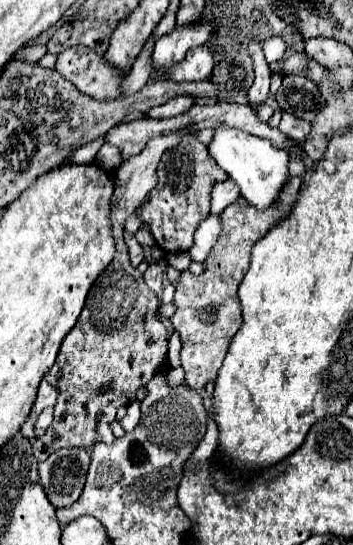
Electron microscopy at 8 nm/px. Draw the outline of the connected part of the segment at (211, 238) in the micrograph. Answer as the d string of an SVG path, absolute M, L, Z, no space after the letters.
M208 215L196 235L194 235L194 247L188 251L190 259L192 261L198 261L198 263L204 263L206 257L208 257L208 251L212 249L212 245L216 243L216 239L220 237L220 219L214 217L214 215Z

